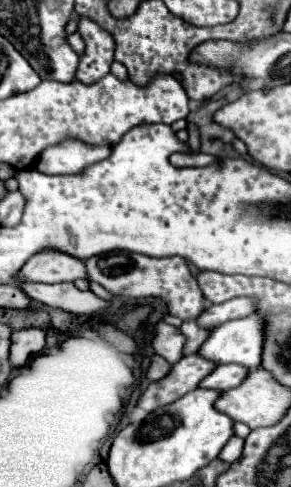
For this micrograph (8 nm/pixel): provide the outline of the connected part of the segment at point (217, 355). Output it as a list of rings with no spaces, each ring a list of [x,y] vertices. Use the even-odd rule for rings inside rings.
[[[258,312],[224,322],[212,330],[212,338],[204,342],[200,354],[216,364],[240,362],[244,366],[258,366],[262,360],[266,318]]]

